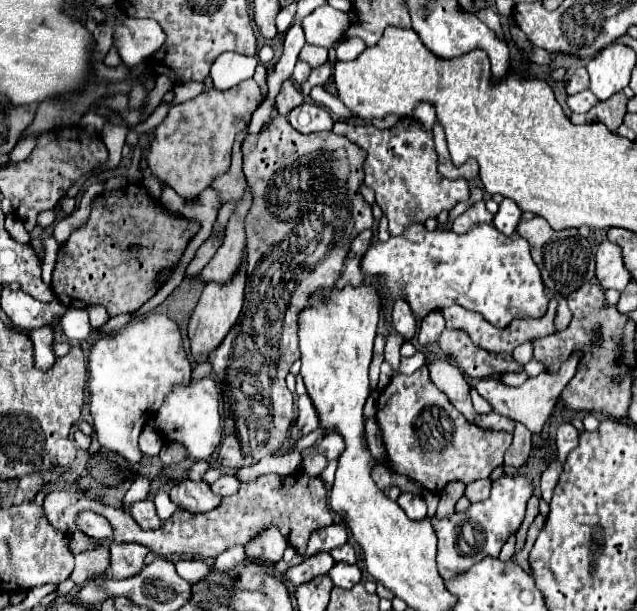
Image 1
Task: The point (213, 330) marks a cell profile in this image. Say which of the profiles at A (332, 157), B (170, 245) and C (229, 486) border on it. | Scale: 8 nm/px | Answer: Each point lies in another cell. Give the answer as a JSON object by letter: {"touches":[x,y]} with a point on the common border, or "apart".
{"A":{"touches":[240,312]},"B":"apart","C":"apart"}

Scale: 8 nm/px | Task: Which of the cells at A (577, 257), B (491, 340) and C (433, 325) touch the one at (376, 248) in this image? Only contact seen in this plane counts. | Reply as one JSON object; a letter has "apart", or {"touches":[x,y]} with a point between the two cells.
{"A":{"touches":[533,259]},"B":{"touches":[490,322]},"C":{"touches":[429,312]}}

